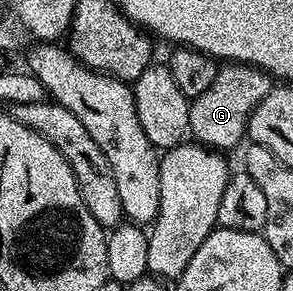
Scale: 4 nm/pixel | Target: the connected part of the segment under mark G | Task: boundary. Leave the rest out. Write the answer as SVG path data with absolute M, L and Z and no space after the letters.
M225 63L217 67L214 82L203 94L191 97L188 105L188 130L191 139L205 148L225 150L232 148L248 135L248 119L252 112L270 94L273 77L250 64Z

